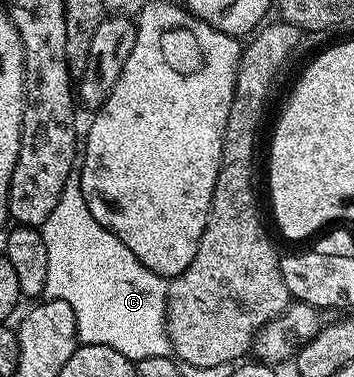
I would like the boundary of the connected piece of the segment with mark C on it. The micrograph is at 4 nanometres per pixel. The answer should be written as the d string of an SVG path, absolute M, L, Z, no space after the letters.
M72 174L62 189L62 197L58 197L58 205L46 217L42 234L46 241L46 289L44 295L50 299L61 299L74 309L76 322L76 338L80 343L90 345L110 345L110 349L118 349L122 357L139 361L146 357L166 357L172 355L172 342L168 336L168 284L163 275L154 273L142 265L122 245L122 241L110 229L106 229L90 213L90 205L86 205L86 197L80 188L79 174Z

